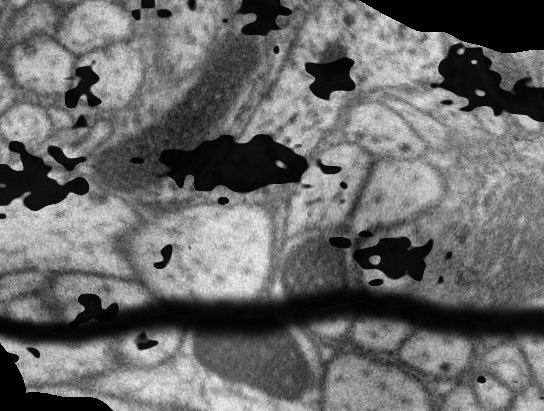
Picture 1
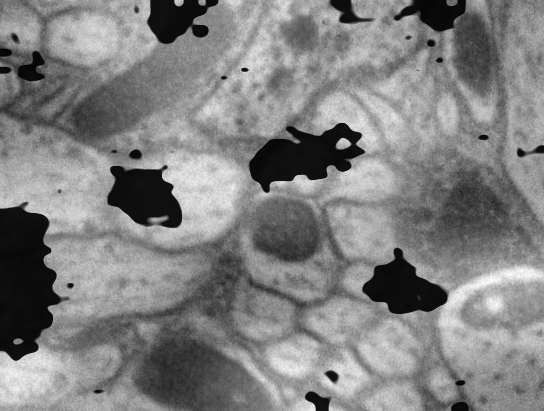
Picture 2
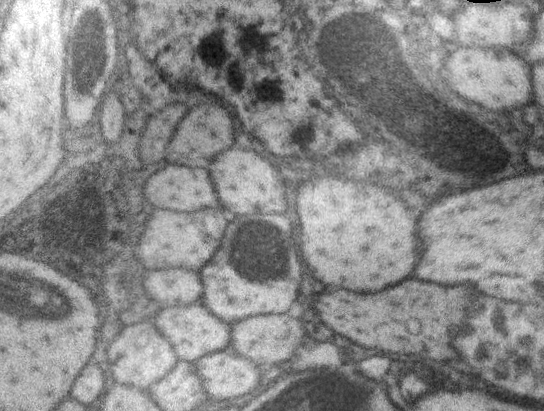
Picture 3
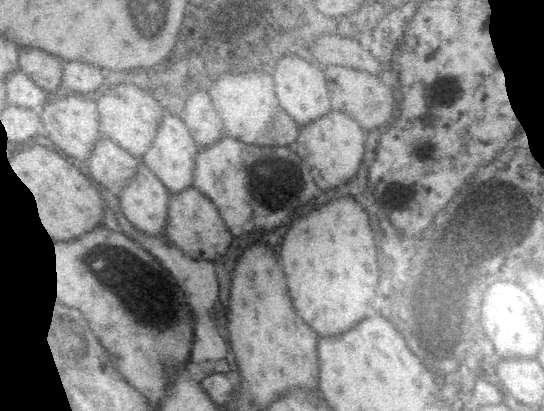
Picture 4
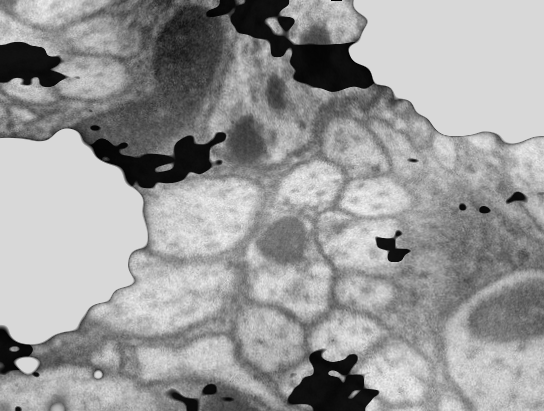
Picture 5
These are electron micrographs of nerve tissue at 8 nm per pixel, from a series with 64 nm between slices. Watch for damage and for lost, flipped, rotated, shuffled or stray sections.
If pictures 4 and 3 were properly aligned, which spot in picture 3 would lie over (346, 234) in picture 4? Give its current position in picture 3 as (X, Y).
(326, 210)

